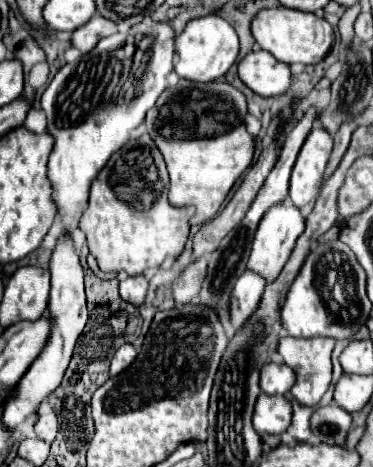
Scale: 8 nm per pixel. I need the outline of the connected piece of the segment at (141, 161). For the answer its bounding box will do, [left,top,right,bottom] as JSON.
[80,134,194,276]

